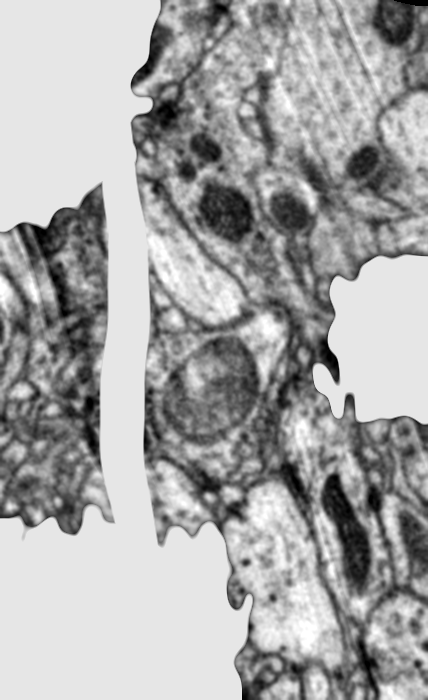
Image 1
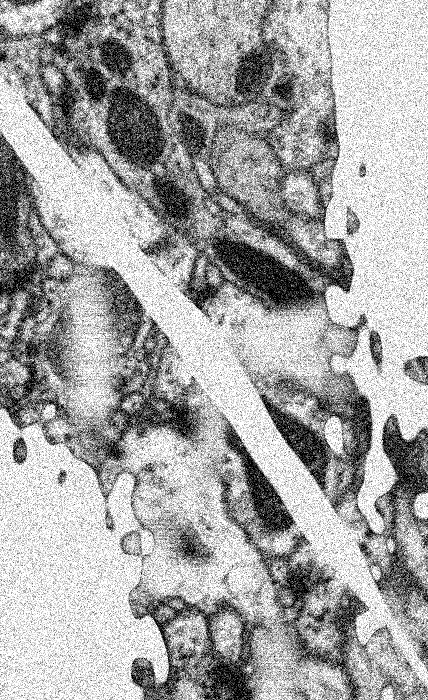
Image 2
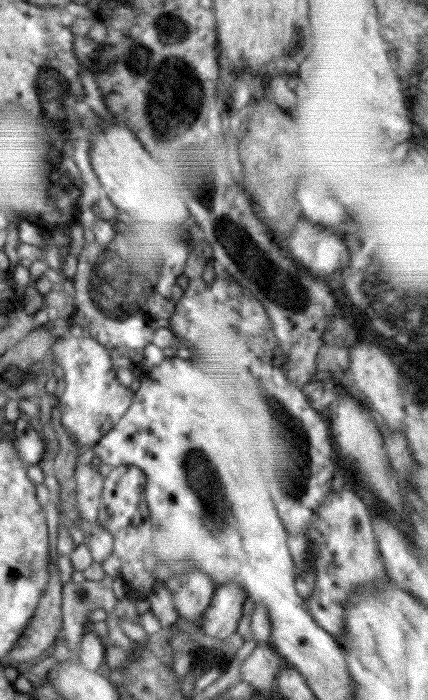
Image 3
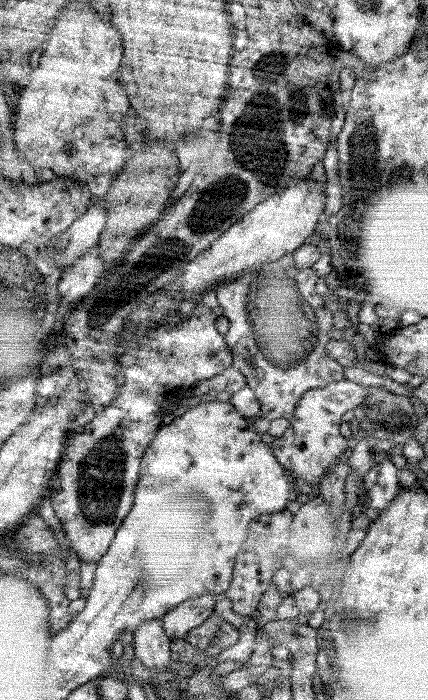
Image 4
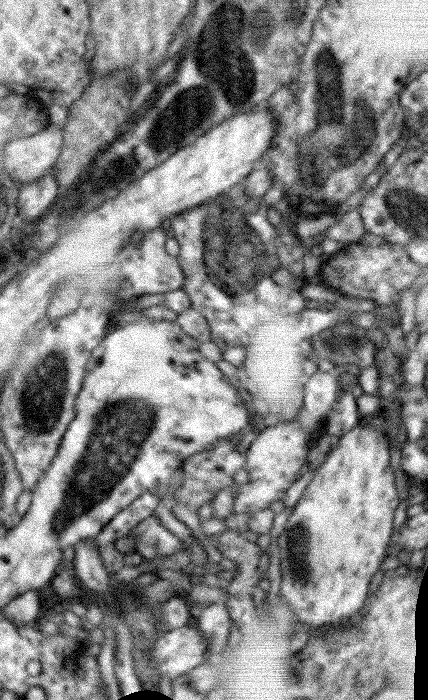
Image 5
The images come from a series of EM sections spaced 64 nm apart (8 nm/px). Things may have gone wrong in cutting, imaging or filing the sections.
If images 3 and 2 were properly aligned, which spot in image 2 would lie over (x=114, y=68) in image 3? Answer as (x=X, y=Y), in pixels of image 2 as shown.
(x=78, y=100)

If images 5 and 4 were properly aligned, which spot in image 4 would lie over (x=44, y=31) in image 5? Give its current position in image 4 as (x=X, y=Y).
(x=81, y=118)

